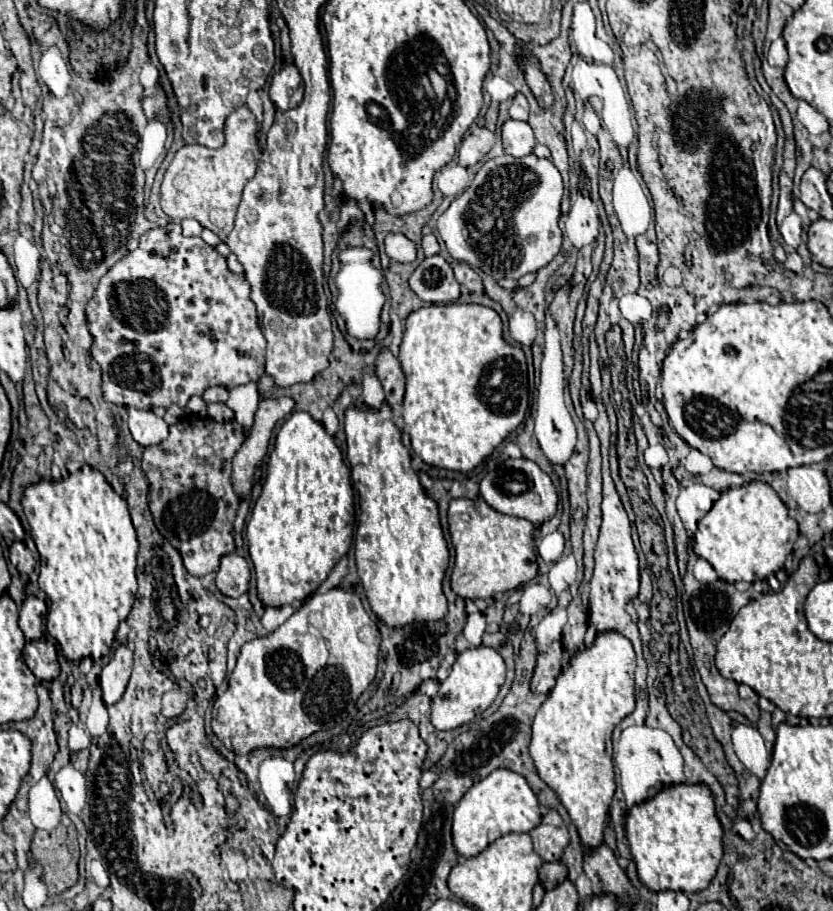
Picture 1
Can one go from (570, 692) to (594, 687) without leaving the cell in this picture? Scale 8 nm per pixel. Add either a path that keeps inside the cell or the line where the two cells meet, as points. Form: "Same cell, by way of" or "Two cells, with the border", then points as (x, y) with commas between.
Same cell, by way of (581, 684)

